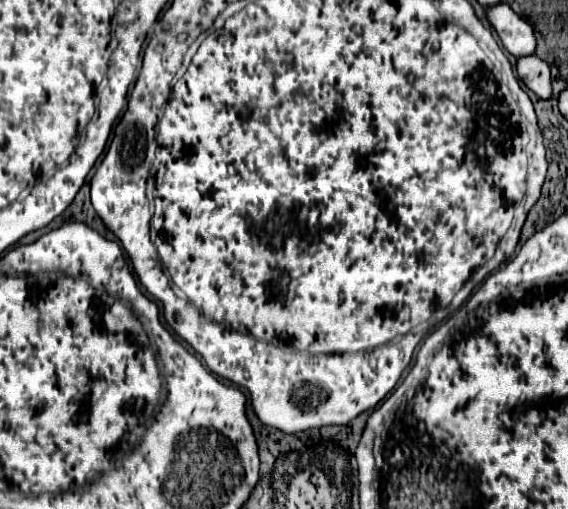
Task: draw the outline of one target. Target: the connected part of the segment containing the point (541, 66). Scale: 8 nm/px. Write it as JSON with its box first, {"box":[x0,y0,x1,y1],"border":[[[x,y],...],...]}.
{"box":[518,55,552,101],"border":[[[530,55],[528,59],[518,59],[518,75],[526,83],[530,91],[534,91],[540,99],[548,101],[552,97],[552,79],[550,67],[546,61]]]}

